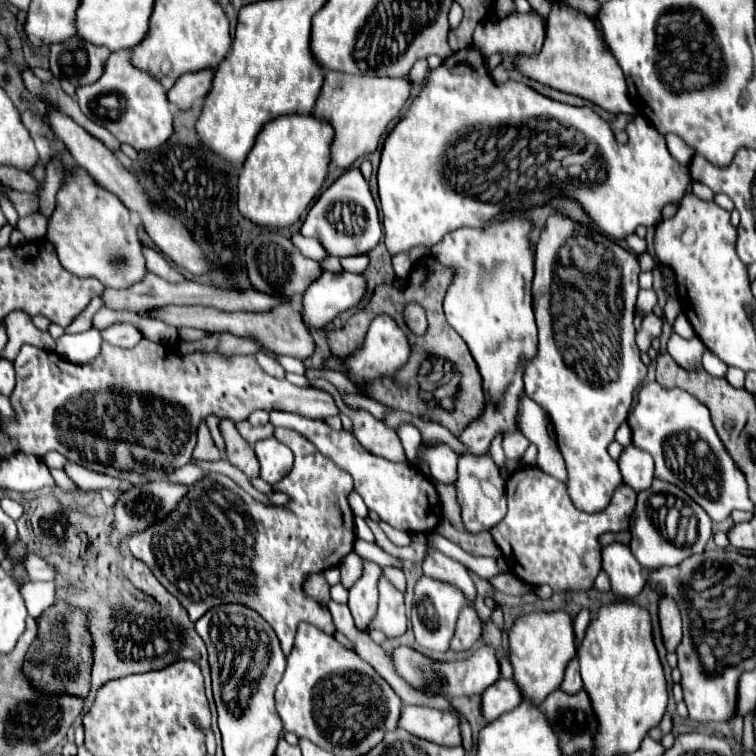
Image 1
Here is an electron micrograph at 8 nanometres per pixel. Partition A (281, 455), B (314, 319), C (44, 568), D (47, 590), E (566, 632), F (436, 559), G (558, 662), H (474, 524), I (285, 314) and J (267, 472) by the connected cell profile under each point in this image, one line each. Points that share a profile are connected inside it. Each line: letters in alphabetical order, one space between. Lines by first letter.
A J
B
C
D
E G
F
H
I

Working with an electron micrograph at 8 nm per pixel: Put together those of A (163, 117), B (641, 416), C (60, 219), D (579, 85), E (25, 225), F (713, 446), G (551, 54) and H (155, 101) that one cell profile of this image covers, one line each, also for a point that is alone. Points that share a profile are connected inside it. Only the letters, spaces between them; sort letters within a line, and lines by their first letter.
A H
B F
C
D G
E

